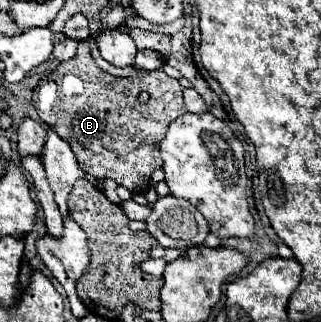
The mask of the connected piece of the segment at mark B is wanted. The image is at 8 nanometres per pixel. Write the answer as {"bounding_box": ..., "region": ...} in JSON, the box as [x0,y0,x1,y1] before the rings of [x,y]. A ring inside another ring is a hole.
{"bounding_box":[34,43,186,193],"region":[[[78,43],[78,51],[72,59],[62,61],[52,73],[48,73],[38,87],[34,89],[34,107],[42,123],[54,127],[60,137],[64,137],[78,159],[78,165],[86,169],[92,177],[114,179],[118,185],[124,185],[130,193],[146,193],[150,187],[150,175],[162,167],[162,157],[158,153],[158,145],[164,139],[166,129],[174,119],[186,113],[182,101],[182,87],[178,79],[168,77],[162,69],[152,73],[138,73],[132,77],[114,77],[100,69],[90,55],[86,43]],[[148,91],[150,101],[140,103],[138,93]]]}

